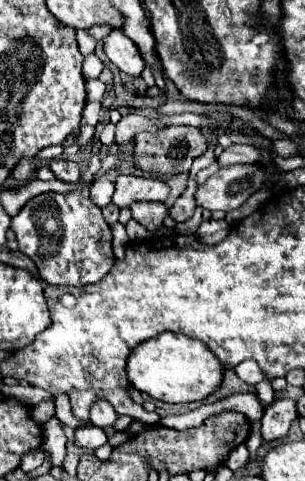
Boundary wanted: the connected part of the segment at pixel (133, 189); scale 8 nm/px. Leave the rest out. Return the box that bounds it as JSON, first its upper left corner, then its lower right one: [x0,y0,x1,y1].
[113,175,169,209]

